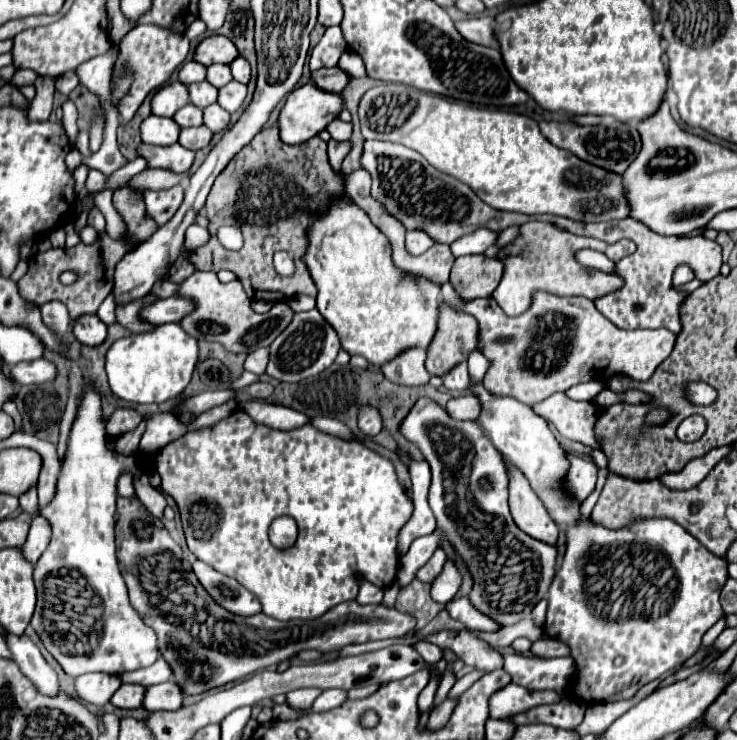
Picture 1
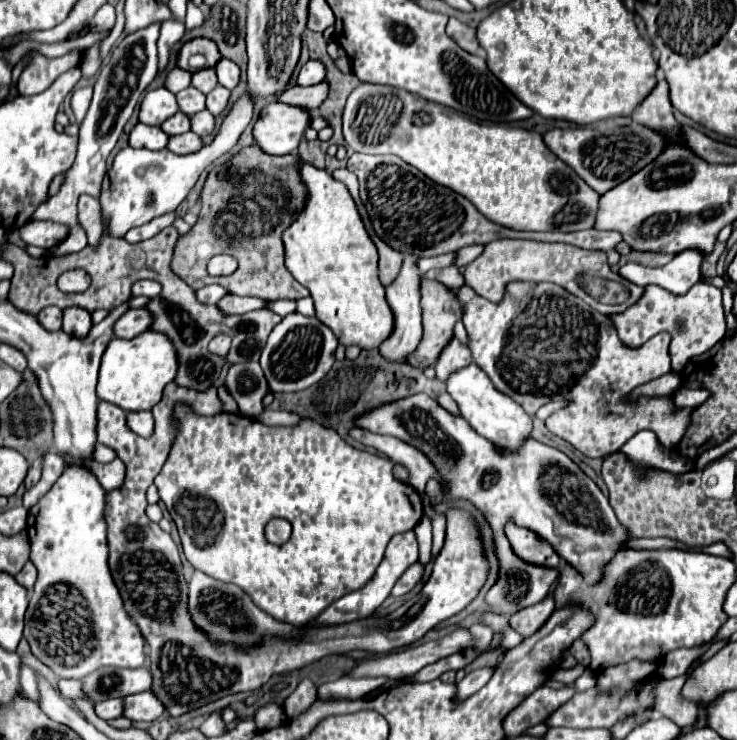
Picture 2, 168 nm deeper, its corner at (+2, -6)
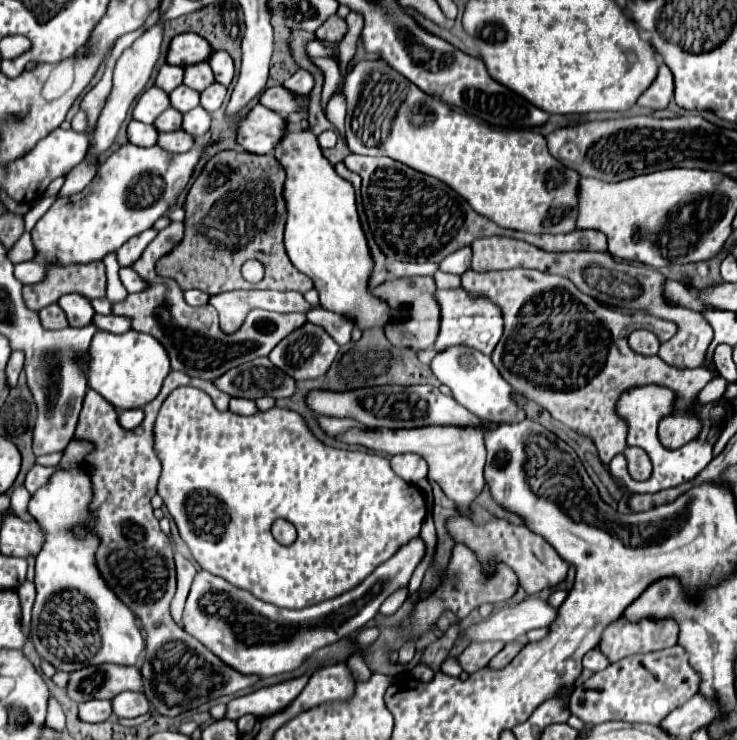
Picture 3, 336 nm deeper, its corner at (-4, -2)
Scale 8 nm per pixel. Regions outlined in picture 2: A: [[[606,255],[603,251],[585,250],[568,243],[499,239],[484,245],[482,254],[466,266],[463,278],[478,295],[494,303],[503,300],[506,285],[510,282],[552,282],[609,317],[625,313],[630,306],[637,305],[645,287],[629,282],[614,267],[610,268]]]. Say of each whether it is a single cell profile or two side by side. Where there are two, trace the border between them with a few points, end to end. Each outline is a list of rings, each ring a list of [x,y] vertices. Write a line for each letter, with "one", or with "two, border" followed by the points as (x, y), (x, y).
A: one

